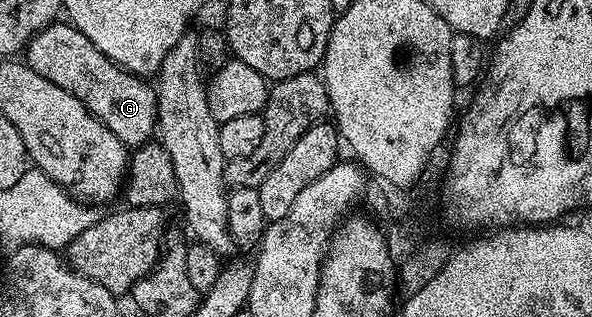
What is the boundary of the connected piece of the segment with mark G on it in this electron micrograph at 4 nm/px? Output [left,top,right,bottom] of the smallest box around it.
[25,22,159,148]

